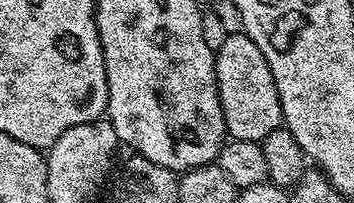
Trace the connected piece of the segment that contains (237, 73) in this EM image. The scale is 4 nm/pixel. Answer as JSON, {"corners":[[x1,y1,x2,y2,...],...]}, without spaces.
{"corners":[[245,33,229,34,215,52,215,81,226,132,233,140,261,142,283,124,276,79,272,79,268,59,260,55,260,47,256,47]]}

